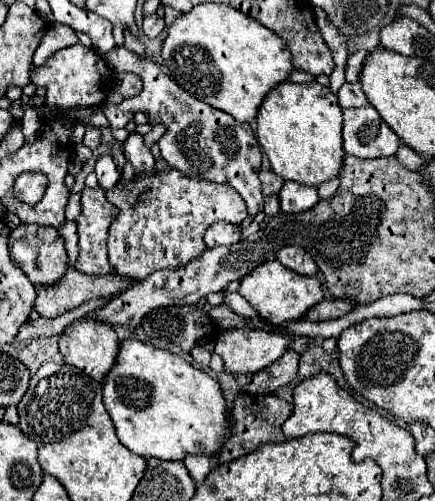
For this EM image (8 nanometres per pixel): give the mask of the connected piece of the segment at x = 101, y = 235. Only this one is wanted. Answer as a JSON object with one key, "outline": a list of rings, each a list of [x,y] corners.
{"outline":[[[85,188],[81,192],[81,214],[77,218],[77,230],[79,230],[79,258],[75,262],[75,270],[83,274],[111,274],[113,266],[109,264],[107,258],[107,236],[109,236],[109,226],[115,220],[119,210],[107,200],[103,188]]]}

